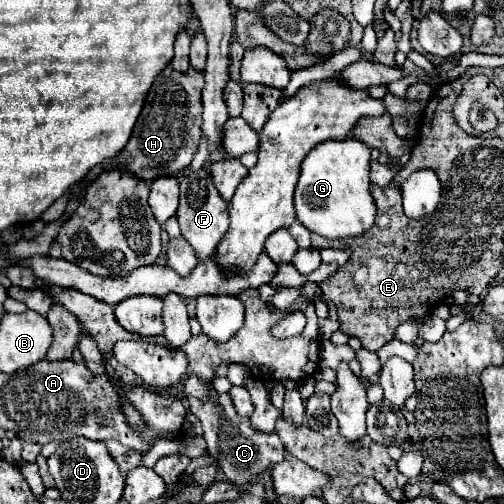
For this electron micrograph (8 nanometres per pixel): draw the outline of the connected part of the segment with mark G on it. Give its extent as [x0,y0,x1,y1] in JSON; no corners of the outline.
[295,139,375,239]

